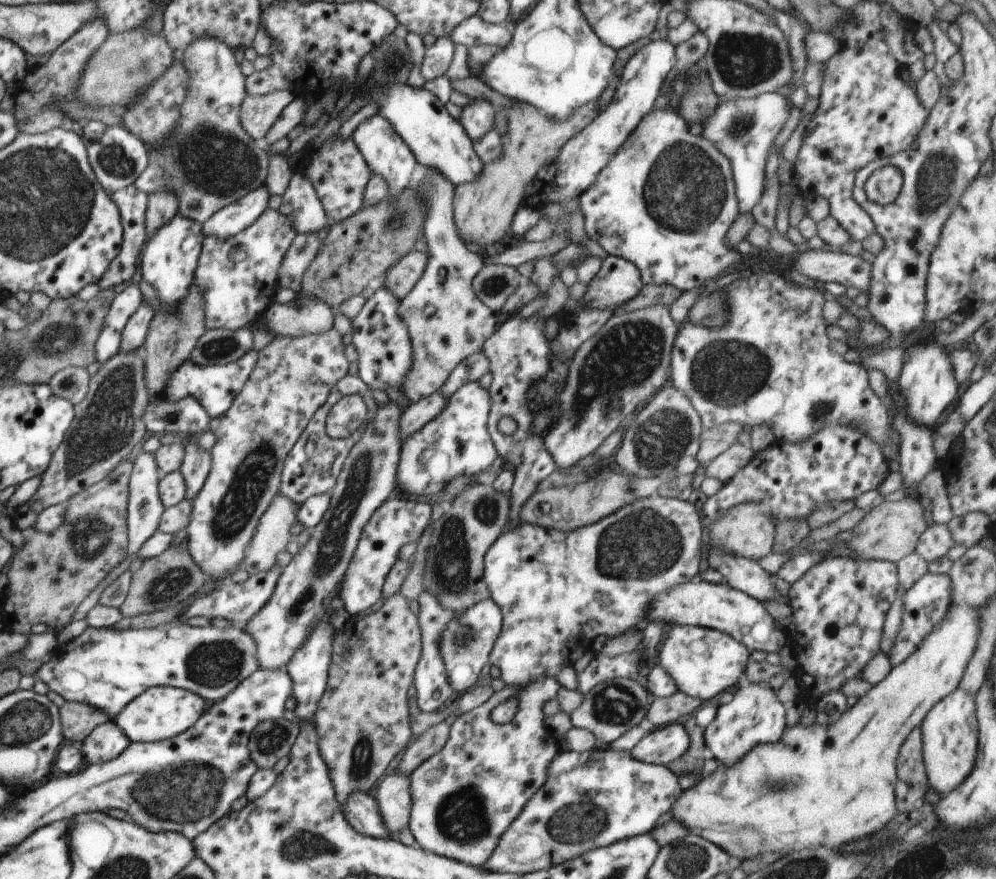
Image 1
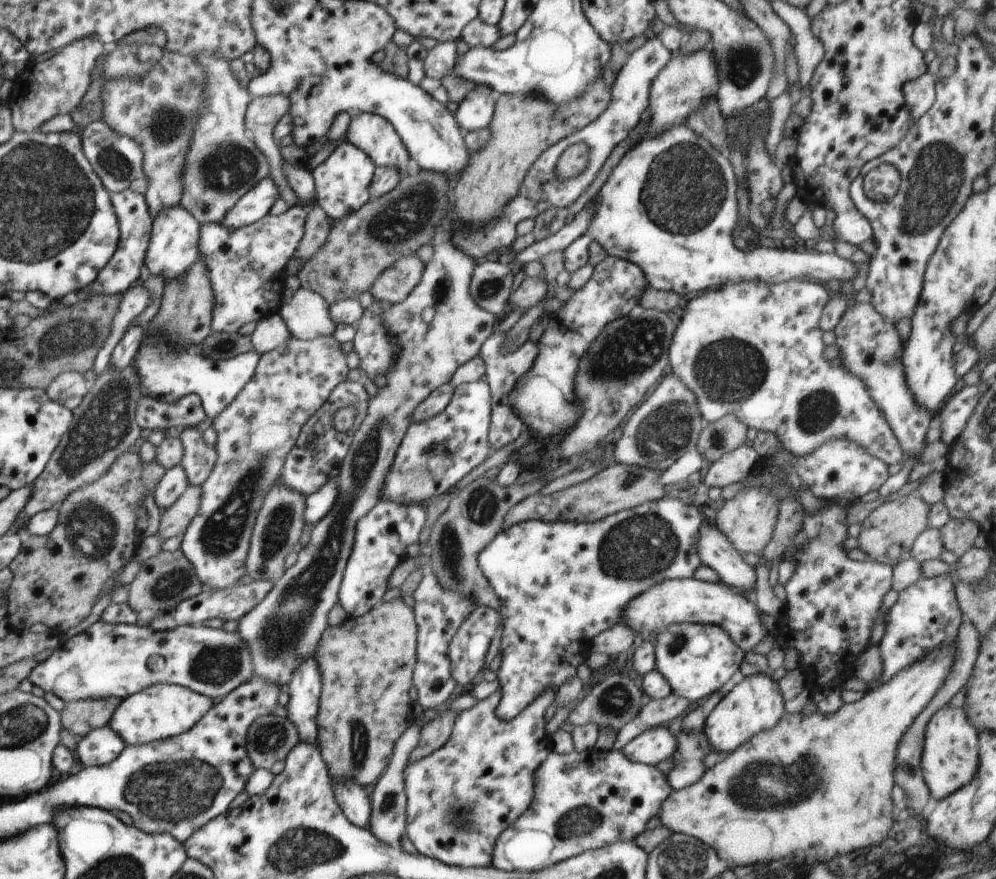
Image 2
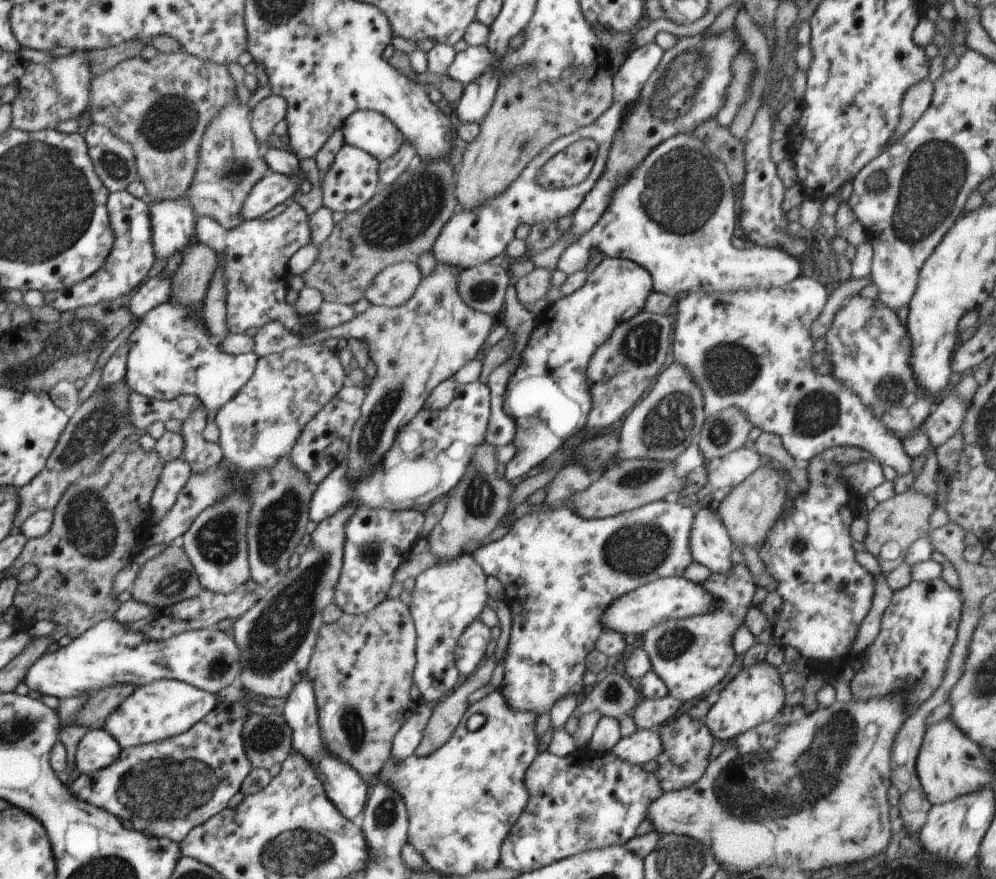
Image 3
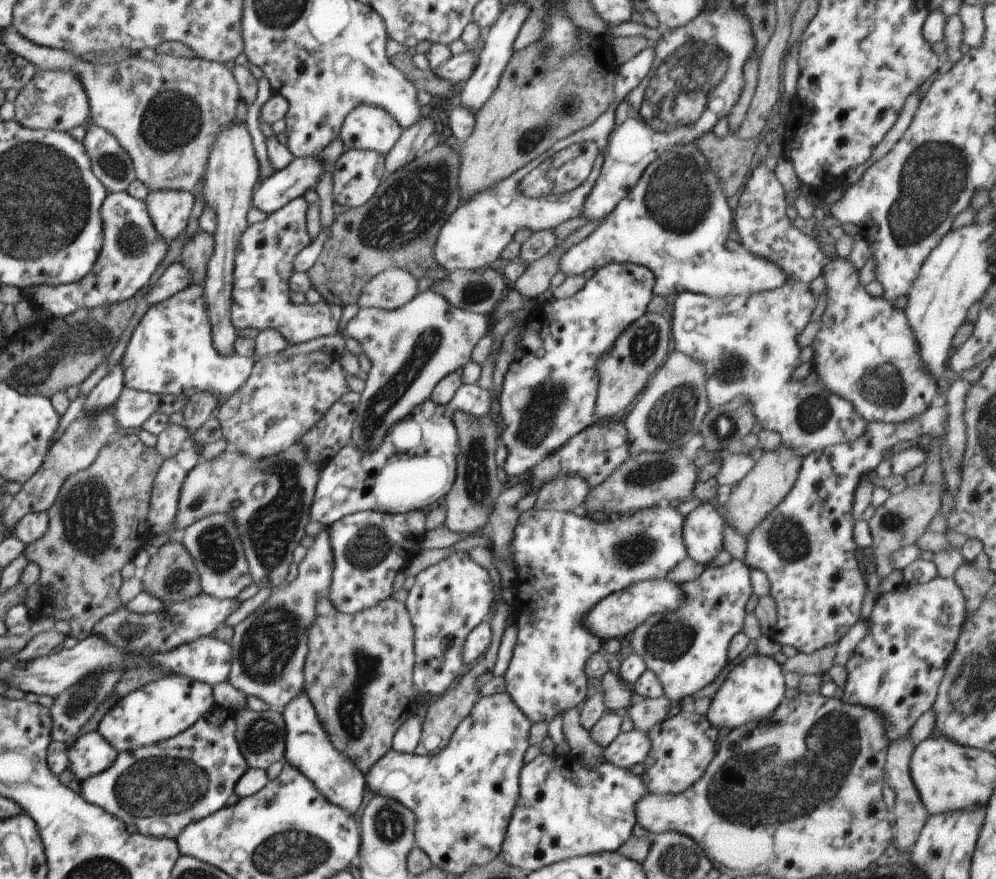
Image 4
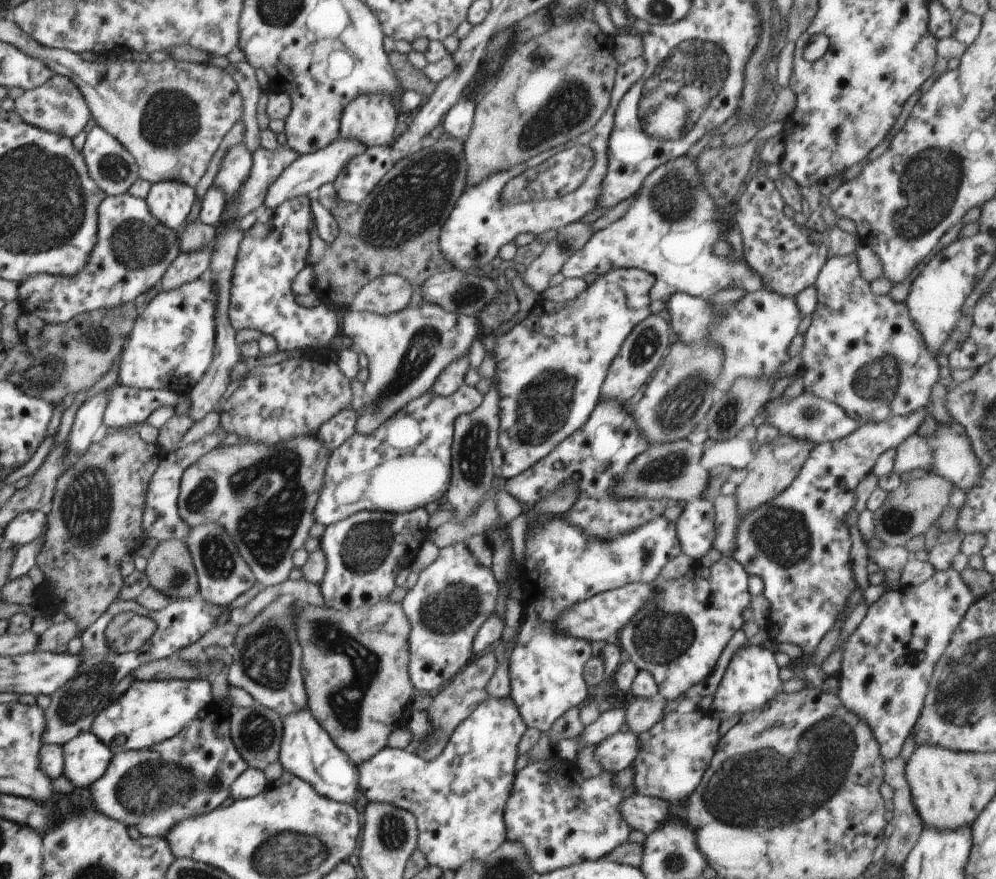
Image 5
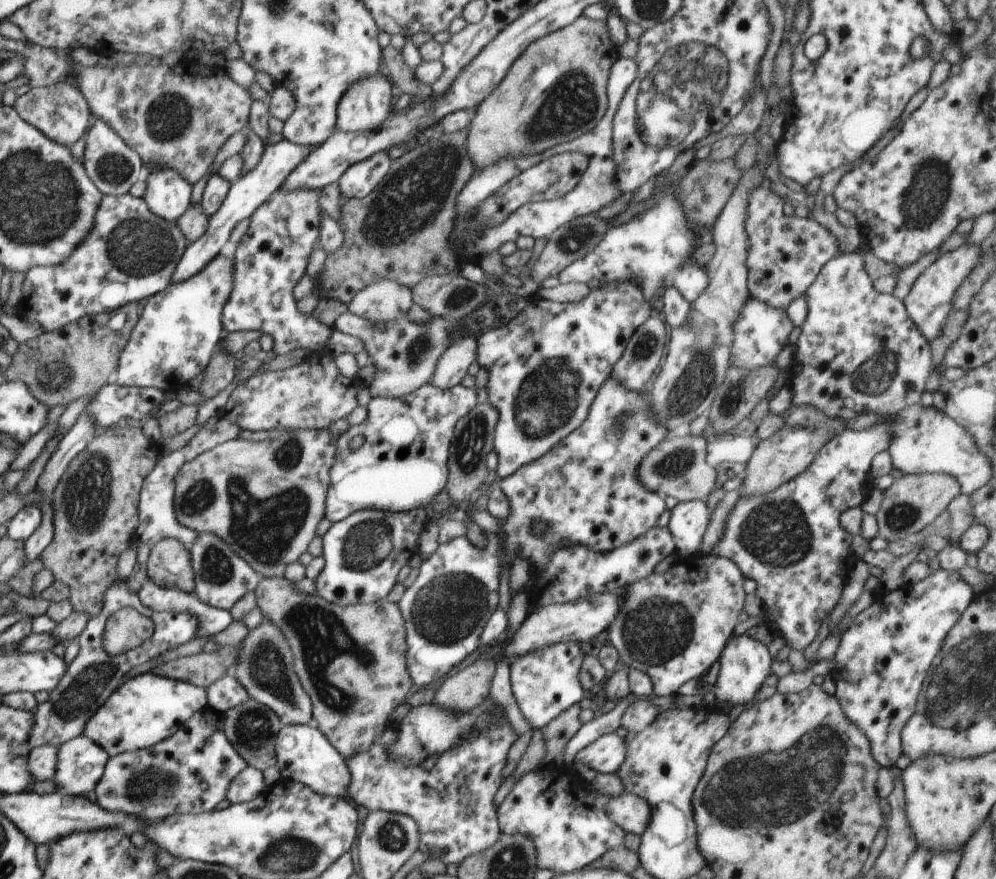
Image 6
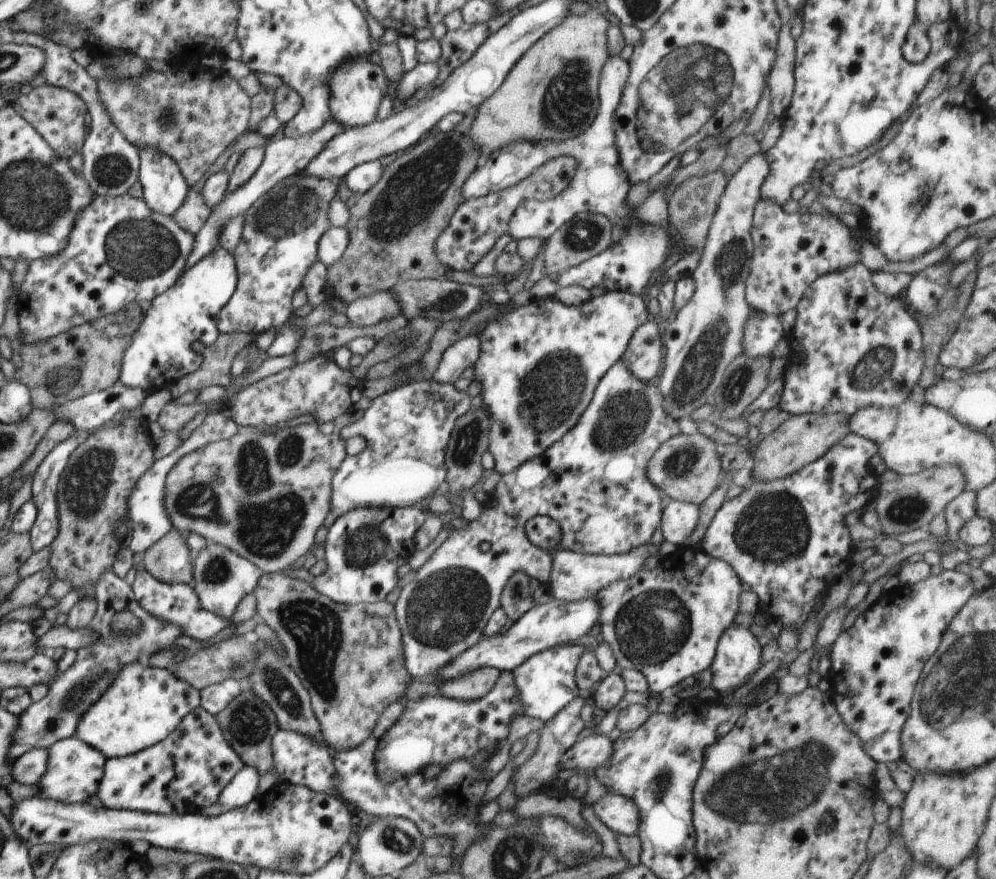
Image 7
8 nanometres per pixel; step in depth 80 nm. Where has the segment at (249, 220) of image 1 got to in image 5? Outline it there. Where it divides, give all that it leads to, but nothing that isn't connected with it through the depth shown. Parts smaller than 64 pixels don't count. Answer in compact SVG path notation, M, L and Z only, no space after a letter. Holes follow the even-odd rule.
M337 136L324 148L313 153L300 155L286 170L279 176L279 179L268 189L263 208L276 208L285 200L296 198L297 196L307 196L310 199L318 197L320 186L333 183L347 162L355 156L361 155L367 146L360 139L345 139Z

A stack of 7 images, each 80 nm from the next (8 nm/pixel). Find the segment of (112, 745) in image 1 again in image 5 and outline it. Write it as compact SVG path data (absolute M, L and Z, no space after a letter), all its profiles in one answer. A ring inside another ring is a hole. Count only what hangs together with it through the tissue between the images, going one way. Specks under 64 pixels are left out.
M92 732L80 733L63 745L63 774L76 788L76 791L88 792L88 788L96 782L108 768L113 754L110 749Z

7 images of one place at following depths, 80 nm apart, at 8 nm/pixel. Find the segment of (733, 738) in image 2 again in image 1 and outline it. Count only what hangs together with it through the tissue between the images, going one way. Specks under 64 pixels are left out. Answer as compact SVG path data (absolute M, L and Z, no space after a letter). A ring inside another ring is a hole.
M760 681L739 687L730 702L721 702L714 720L706 727L703 736L707 754L713 756L719 764L732 766L735 762L741 761L754 746L779 741L786 728L786 707L777 697L777 691L769 684L763 684Z

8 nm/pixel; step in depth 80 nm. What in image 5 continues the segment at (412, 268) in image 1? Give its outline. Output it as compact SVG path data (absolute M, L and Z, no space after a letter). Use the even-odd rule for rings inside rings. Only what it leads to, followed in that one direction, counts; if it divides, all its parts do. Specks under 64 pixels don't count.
M401 274L383 275L371 279L355 294L350 311L389 315L400 312L410 305L413 287Z

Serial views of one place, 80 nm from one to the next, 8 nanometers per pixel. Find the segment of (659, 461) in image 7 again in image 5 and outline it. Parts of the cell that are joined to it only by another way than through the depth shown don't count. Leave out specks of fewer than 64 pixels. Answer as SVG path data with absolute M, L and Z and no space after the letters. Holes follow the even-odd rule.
M687 438L650 446L630 463L625 476L612 489L613 495L650 501L667 498L686 503L702 497L710 478L709 470L700 463L703 448L704 444L692 444Z

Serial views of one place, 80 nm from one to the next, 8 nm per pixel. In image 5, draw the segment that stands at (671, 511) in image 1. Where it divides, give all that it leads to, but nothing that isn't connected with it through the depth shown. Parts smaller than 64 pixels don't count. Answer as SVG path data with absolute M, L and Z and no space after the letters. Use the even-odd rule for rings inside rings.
M546 516L534 527L528 527L526 534L526 559L520 571L520 583L523 589L521 604L521 626L517 641L509 656L509 675L511 682L510 697L521 714L527 728L538 728L548 733L552 723L557 721L567 710L584 704L588 696L587 684L583 677L586 661L592 657L591 643L584 639L566 635L557 630L557 620L566 610L574 605L626 583L652 583L660 578L660 570L681 553L677 539L675 523L658 517L636 530L623 534L610 541L602 541L592 535L586 535L577 527L570 525L561 516Z

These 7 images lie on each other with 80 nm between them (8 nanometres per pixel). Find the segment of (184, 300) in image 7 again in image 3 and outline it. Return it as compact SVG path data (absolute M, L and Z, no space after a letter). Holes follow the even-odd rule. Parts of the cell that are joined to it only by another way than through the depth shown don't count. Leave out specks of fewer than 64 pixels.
M166 301L151 308L127 339L125 382L133 391L156 400L194 395L209 412L220 410L252 378L258 355L222 352L201 318L180 301Z

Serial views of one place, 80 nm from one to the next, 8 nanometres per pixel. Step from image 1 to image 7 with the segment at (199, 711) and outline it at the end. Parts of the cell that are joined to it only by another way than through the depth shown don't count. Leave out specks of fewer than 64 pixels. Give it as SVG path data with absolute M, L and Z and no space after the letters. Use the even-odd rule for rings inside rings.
M134 661L124 665L100 700L90 705L77 722L74 736L88 746L99 750L107 759L115 759L136 754L145 748L164 740L173 730L178 728L183 718L200 706L200 691L190 686L185 680L178 678L170 668L152 667L145 661Z

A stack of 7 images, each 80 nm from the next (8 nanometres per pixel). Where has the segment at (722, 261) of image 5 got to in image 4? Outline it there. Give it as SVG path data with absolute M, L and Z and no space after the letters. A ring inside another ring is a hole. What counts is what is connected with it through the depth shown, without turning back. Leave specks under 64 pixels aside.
M697 143L680 145L653 161L645 168L626 198L605 218L604 223L562 255L559 270L566 277L571 277L583 275L588 268L597 271L610 263L642 265L654 273L653 294L659 297L696 293L724 298L728 295L759 293L786 284L786 275L772 261L758 258L754 253L730 251L724 246L732 228L733 211L709 164Z

